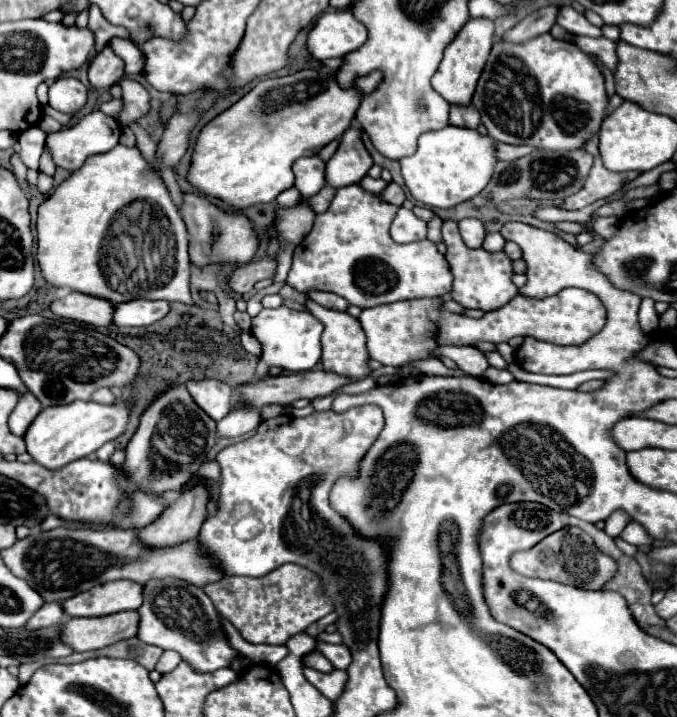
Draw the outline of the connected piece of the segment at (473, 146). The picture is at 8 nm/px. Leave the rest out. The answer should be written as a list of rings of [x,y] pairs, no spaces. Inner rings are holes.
[[[450,124],[442,130],[422,134],[418,138],[418,150],[400,160],[410,194],[418,202],[434,208],[452,208],[482,192],[490,182],[496,164],[496,142],[488,134]]]

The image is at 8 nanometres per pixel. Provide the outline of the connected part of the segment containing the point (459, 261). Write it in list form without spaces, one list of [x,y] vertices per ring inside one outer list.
[[[444,220],[442,224],[442,238],[446,242],[446,260],[454,274],[454,286],[452,286],[452,298],[460,302],[466,308],[480,308],[480,310],[496,310],[510,302],[518,288],[512,282],[514,270],[512,260],[504,250],[500,252],[486,252],[484,248],[468,248],[460,236],[458,222]]]

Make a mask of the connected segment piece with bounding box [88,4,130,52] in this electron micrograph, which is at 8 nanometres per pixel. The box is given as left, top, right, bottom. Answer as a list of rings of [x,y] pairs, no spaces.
[[[96,4],[90,6],[88,26],[94,28],[95,49],[97,52],[100,52],[104,46],[108,44],[108,40],[114,38],[114,36],[120,36],[121,38],[128,38],[130,40],[129,32],[124,30],[124,28],[120,28],[120,26],[110,24],[110,22],[102,16],[102,12],[100,12],[100,8],[98,8]]]

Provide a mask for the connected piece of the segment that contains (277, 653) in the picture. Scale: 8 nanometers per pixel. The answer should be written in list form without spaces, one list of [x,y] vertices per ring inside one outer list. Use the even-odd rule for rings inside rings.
[[[220,618],[222,620],[222,628],[224,628],[224,634],[226,634],[226,640],[228,644],[240,652],[242,656],[250,658],[254,664],[270,664],[270,666],[276,666],[282,658],[288,656],[288,648],[286,646],[266,646],[266,644],[250,644],[246,640],[242,640],[240,632],[234,628],[234,624],[230,624],[230,620],[226,618]]]

